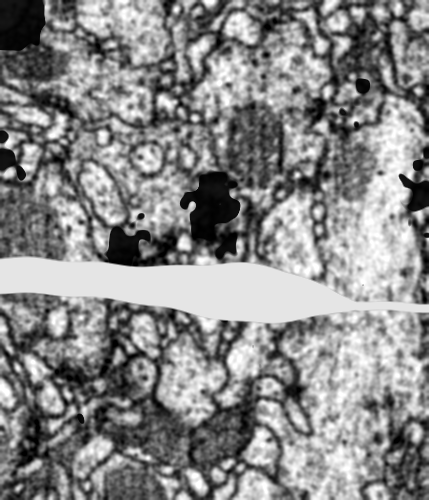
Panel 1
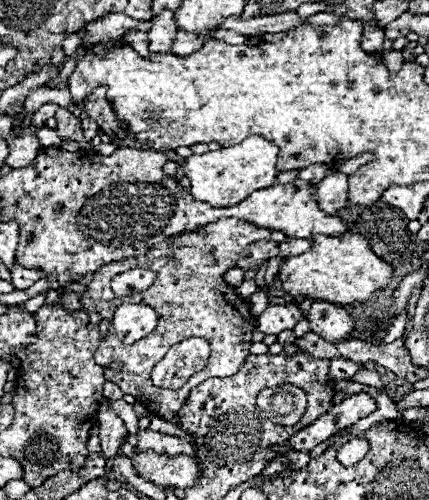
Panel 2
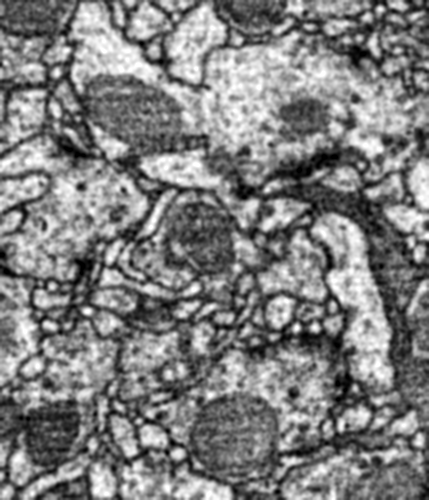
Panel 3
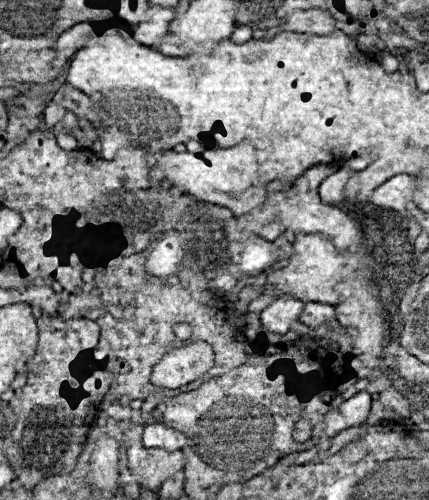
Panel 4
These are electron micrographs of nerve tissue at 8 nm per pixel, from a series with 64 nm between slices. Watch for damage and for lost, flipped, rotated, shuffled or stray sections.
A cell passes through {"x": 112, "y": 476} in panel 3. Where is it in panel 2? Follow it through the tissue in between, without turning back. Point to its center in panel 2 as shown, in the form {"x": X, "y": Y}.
{"x": 112, "y": 426}

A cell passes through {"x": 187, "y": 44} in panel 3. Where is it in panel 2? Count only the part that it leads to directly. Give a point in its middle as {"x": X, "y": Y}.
{"x": 214, "y": 0}

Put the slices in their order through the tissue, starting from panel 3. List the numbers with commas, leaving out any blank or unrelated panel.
3, 4, 1, 2

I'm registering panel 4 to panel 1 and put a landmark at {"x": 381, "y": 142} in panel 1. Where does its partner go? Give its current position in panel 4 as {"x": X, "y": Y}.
{"x": 121, "y": 88}

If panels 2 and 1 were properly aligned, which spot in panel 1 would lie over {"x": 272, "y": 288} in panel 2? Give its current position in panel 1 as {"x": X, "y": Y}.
{"x": 174, "y": 329}

